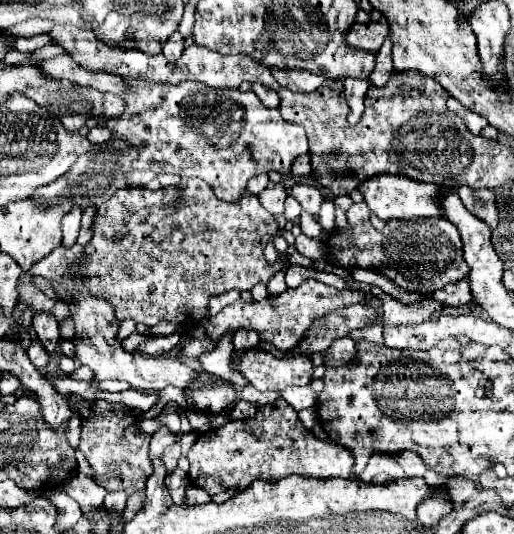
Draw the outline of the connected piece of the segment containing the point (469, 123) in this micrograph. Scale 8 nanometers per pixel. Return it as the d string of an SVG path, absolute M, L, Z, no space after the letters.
M449 98L449 100L447 100L447 106L449 106L449 110L453 110L453 112L465 122L465 126L467 126L467 130L469 130L471 134L479 136L481 130L487 126L487 122L481 118L481 114L473 114L471 110L465 110L465 106L461 106L455 98Z

